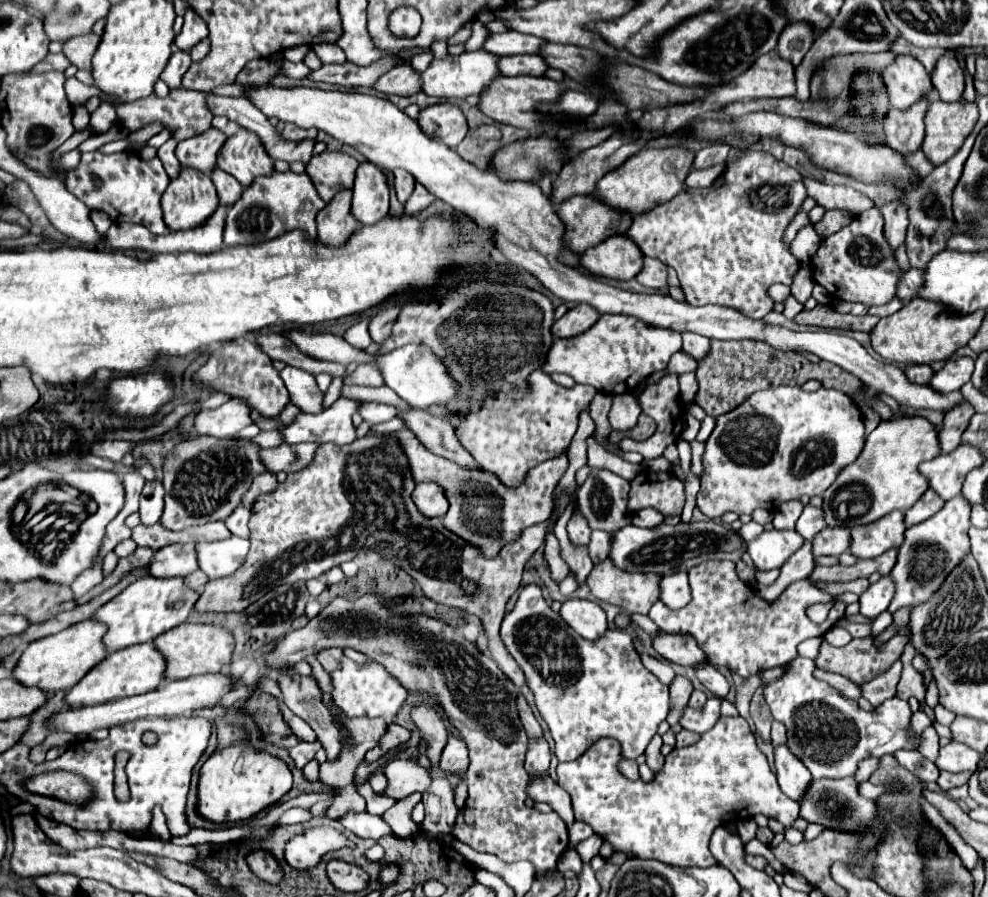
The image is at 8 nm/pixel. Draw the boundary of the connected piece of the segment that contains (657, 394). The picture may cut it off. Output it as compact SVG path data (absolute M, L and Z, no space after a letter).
M666 373L656 385L646 387L646 389L638 395L638 405L642 407L642 411L644 411L646 415L650 415L650 417L656 421L658 429L656 429L656 433L654 433L650 439L646 439L646 441L634 441L634 439L630 439L630 437L624 437L624 439L620 441L620 449L622 449L622 451L638 451L638 453L644 455L644 459L660 457L660 455L664 453L664 449L666 449L668 445L672 445L672 443L680 437L680 433L682 433L682 429L684 429L684 423L682 423L682 405L680 405L680 397L678 397L678 395L680 395L678 375L672 375L672 373Z

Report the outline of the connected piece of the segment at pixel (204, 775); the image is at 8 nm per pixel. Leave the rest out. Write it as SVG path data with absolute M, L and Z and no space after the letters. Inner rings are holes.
M246 741L228 749L218 749L200 769L198 779L198 815L210 823L240 823L256 817L270 805L278 803L292 787L288 765L268 753L256 753Z

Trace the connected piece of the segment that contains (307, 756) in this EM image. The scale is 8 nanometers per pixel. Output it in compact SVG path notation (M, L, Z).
M298 743L296 747L292 747L288 753L294 761L296 769L302 769L308 761L312 761L314 753L320 749L320 743Z

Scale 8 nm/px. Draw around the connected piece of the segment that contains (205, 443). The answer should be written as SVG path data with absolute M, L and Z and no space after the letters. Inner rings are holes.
M196 437L178 443L164 461L164 515L160 525L170 531L204 525L208 521L226 519L240 503L252 483L252 475L266 471L258 461L258 451L252 441L234 443L226 439Z

